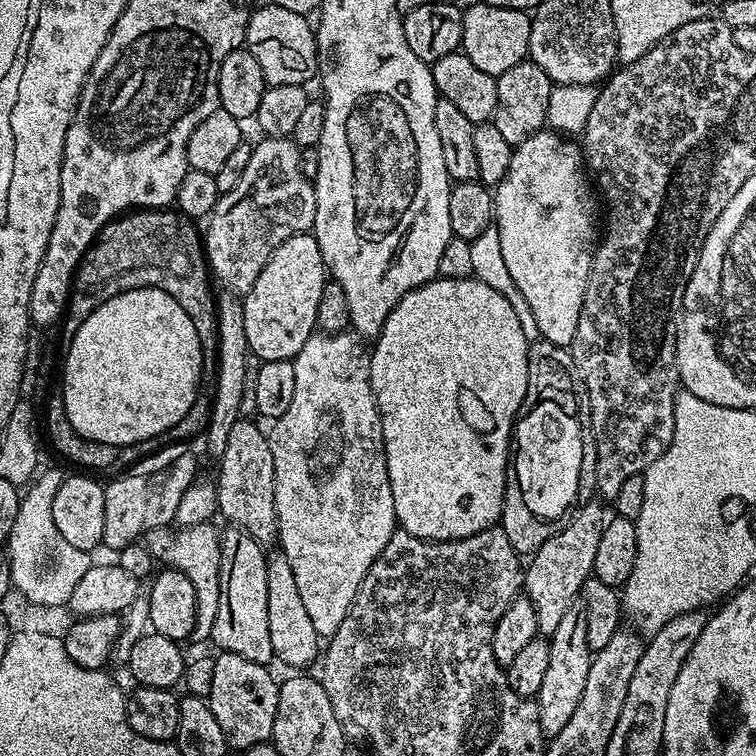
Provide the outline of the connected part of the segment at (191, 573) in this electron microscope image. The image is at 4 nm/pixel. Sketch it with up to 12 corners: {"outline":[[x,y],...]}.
{"outline":[[215,523],[148,533],[150,554],[190,578],[191,639],[211,641],[222,602]]}

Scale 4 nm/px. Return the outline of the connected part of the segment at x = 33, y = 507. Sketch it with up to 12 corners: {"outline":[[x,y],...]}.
{"outline":[[62,472],[20,497],[6,551],[13,589],[67,605],[91,552],[70,546],[52,507]]}

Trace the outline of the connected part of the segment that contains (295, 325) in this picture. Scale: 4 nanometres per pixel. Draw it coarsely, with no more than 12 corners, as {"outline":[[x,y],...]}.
{"outline":[[286,238],[242,296],[249,353],[295,360],[317,331],[324,259]]}

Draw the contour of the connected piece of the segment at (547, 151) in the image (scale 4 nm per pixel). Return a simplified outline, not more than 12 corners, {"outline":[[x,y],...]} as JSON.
{"outline":[[581,145],[513,147],[494,227],[541,337],[571,345],[598,243]]}

